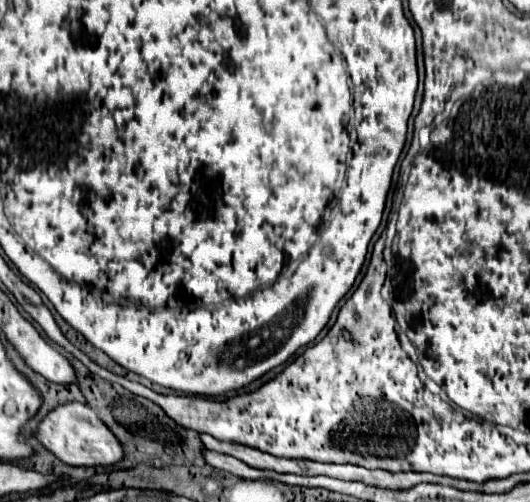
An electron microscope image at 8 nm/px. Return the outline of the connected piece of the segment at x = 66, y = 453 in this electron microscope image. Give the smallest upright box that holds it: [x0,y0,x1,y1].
[35,402,125,466]

